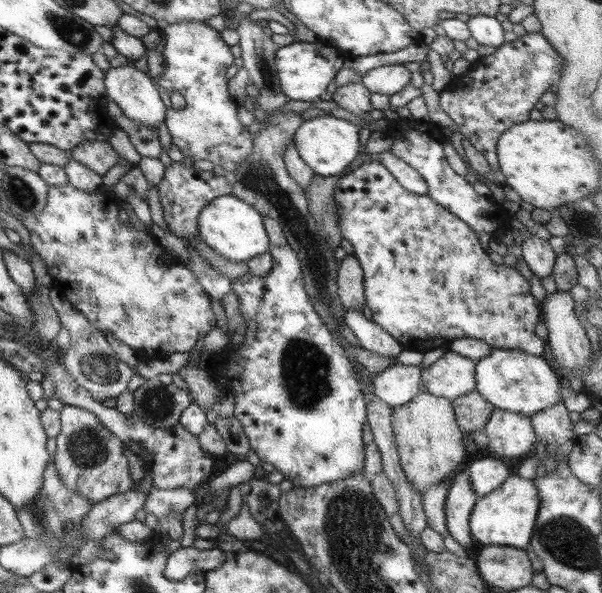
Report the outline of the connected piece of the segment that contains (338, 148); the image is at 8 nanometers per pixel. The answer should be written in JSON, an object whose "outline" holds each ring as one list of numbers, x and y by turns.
{"outline":[[328,113,322,117,302,121,302,124,293,134,293,142,299,155,316,175,323,177,336,176,341,175,360,152,358,131,356,124]]}

